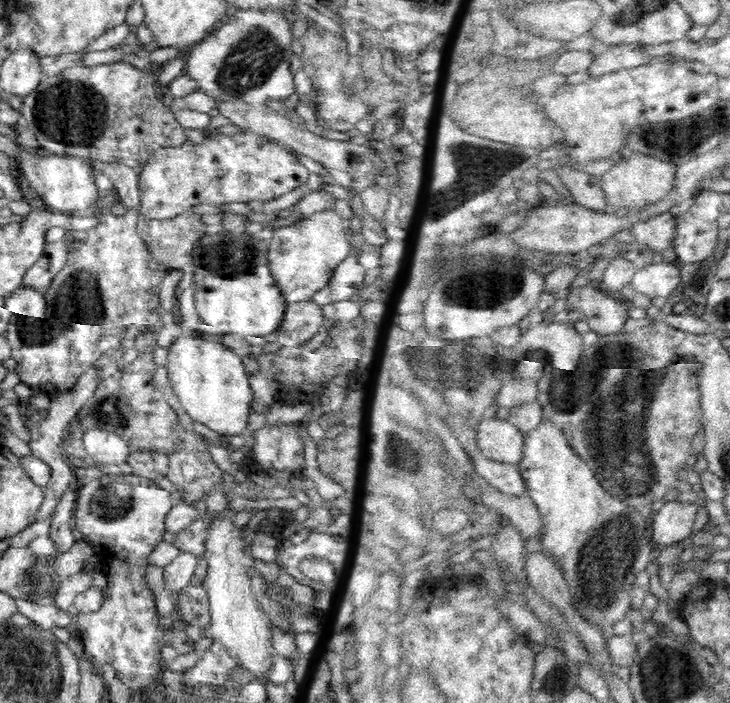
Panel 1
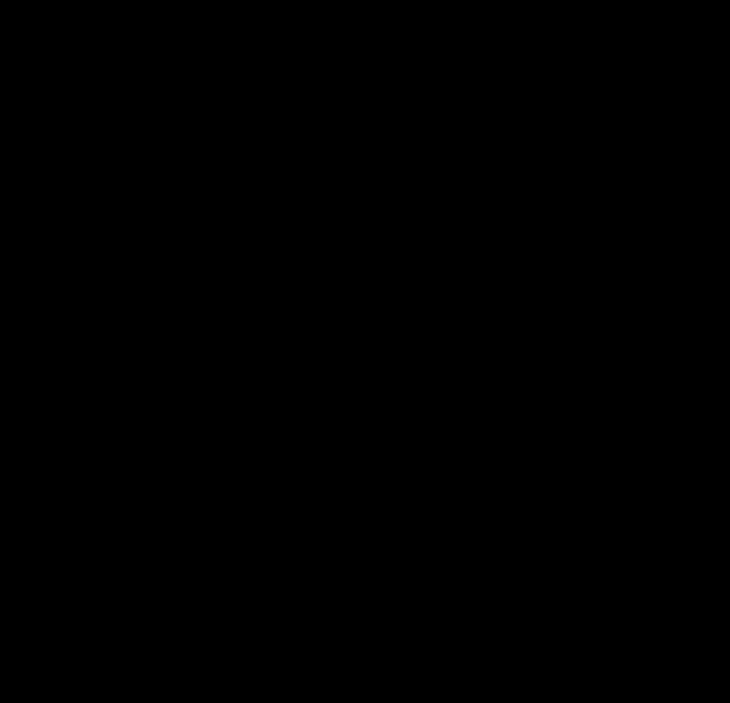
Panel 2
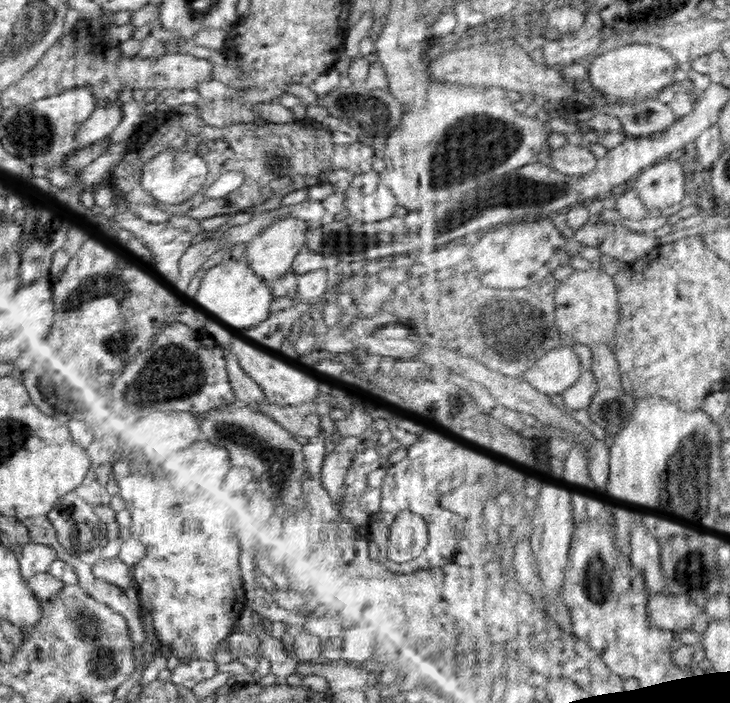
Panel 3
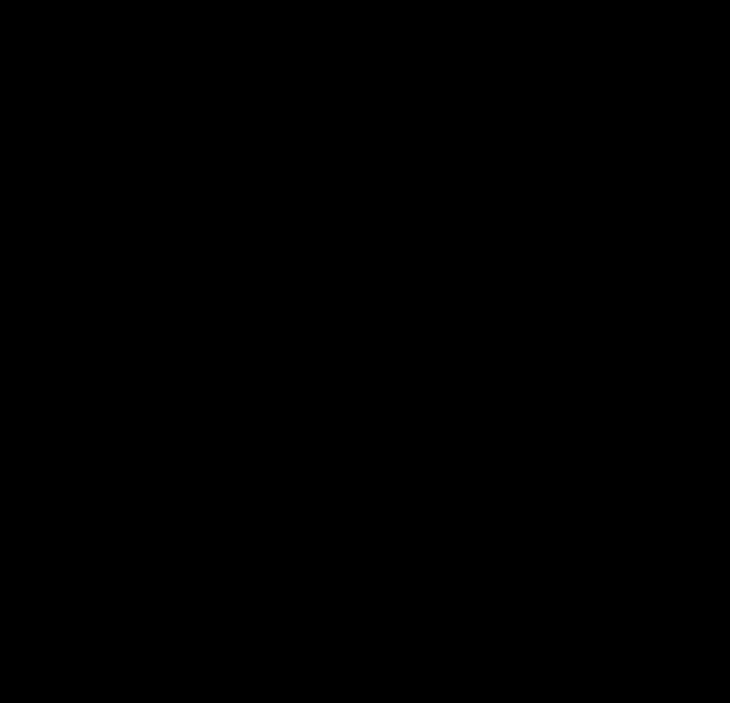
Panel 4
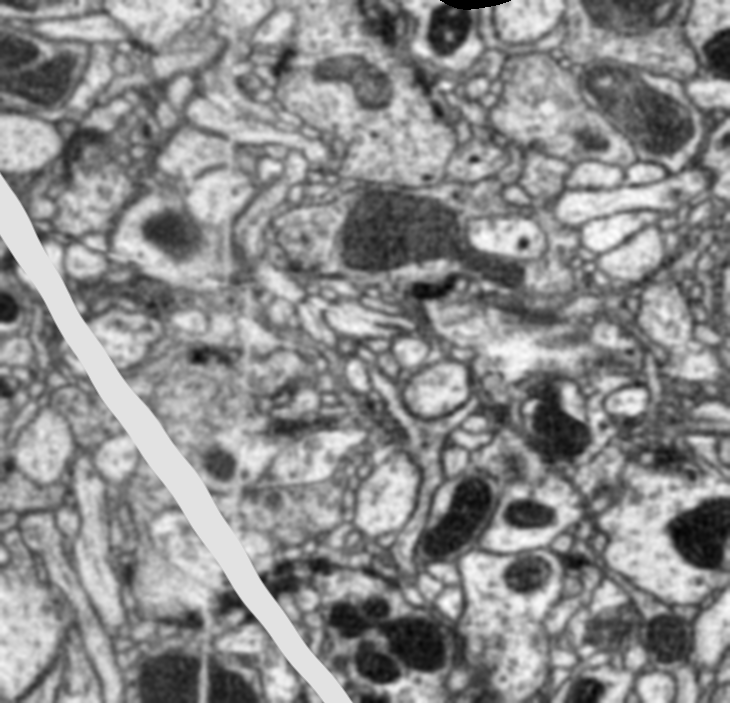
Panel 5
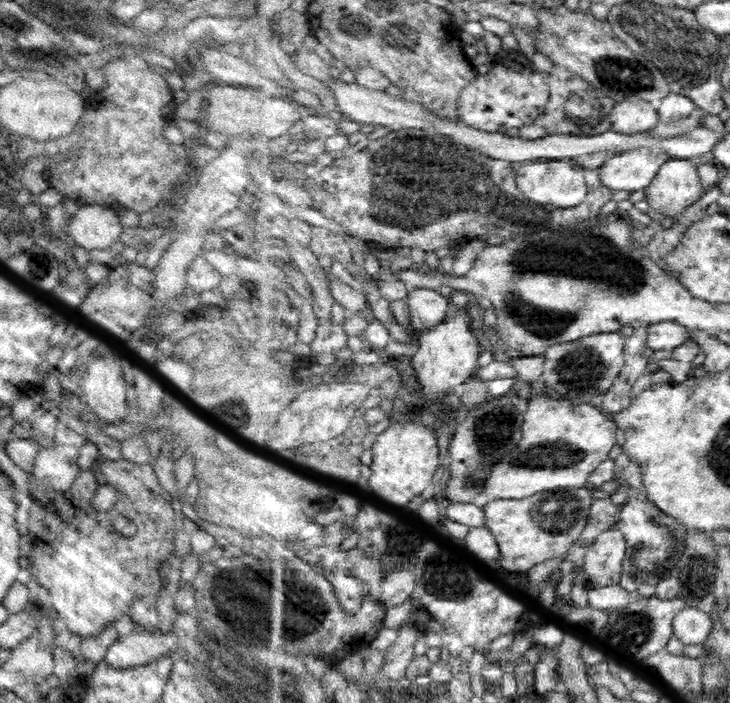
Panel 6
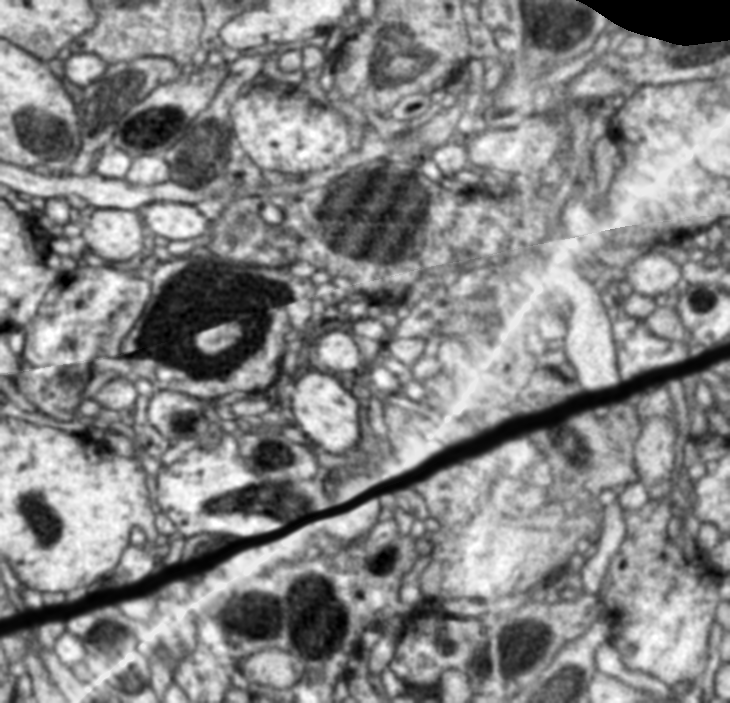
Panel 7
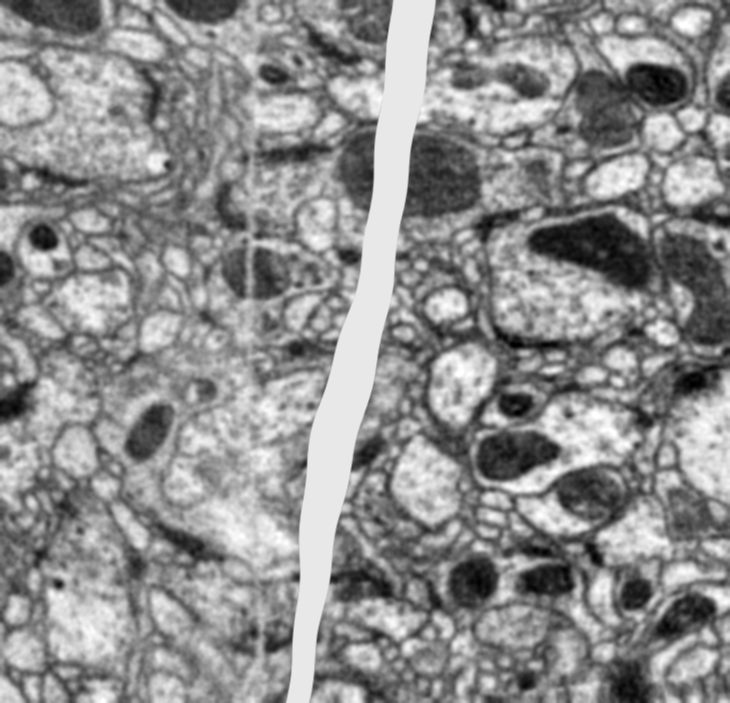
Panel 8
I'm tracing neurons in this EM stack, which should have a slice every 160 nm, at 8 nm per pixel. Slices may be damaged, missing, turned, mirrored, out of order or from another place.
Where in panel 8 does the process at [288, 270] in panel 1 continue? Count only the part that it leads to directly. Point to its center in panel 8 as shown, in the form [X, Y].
[449, 306]

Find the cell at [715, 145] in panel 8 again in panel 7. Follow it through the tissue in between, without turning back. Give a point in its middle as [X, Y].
[104, 100]

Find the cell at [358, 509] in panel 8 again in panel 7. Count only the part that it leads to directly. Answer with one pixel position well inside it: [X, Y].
[311, 610]

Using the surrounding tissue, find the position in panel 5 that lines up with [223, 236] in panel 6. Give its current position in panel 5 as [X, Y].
[206, 287]

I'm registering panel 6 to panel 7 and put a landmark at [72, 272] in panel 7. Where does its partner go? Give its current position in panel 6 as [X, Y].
[721, 222]

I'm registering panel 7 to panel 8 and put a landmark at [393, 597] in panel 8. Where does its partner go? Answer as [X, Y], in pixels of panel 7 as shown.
[385, 637]

